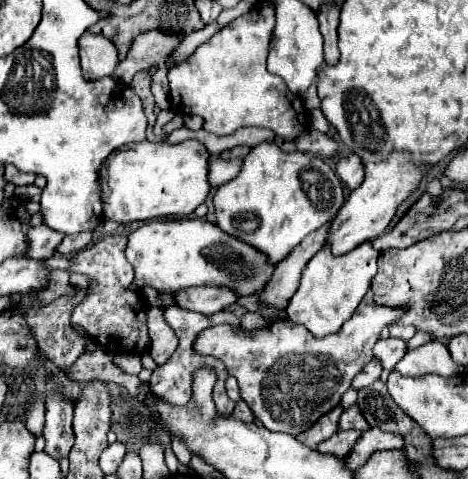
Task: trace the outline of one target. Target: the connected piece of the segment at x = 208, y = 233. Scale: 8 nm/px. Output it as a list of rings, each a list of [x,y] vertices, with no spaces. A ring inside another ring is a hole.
[[[181,218],[181,220],[153,220],[129,234],[125,258],[135,270],[135,288],[153,286],[161,292],[185,290],[191,286],[229,286],[239,290],[241,296],[261,292],[271,278],[273,266],[265,266],[265,256],[257,254],[251,246],[237,242],[237,238],[219,230],[207,220]],[[221,252],[239,256],[239,268],[231,268],[221,260]]]

